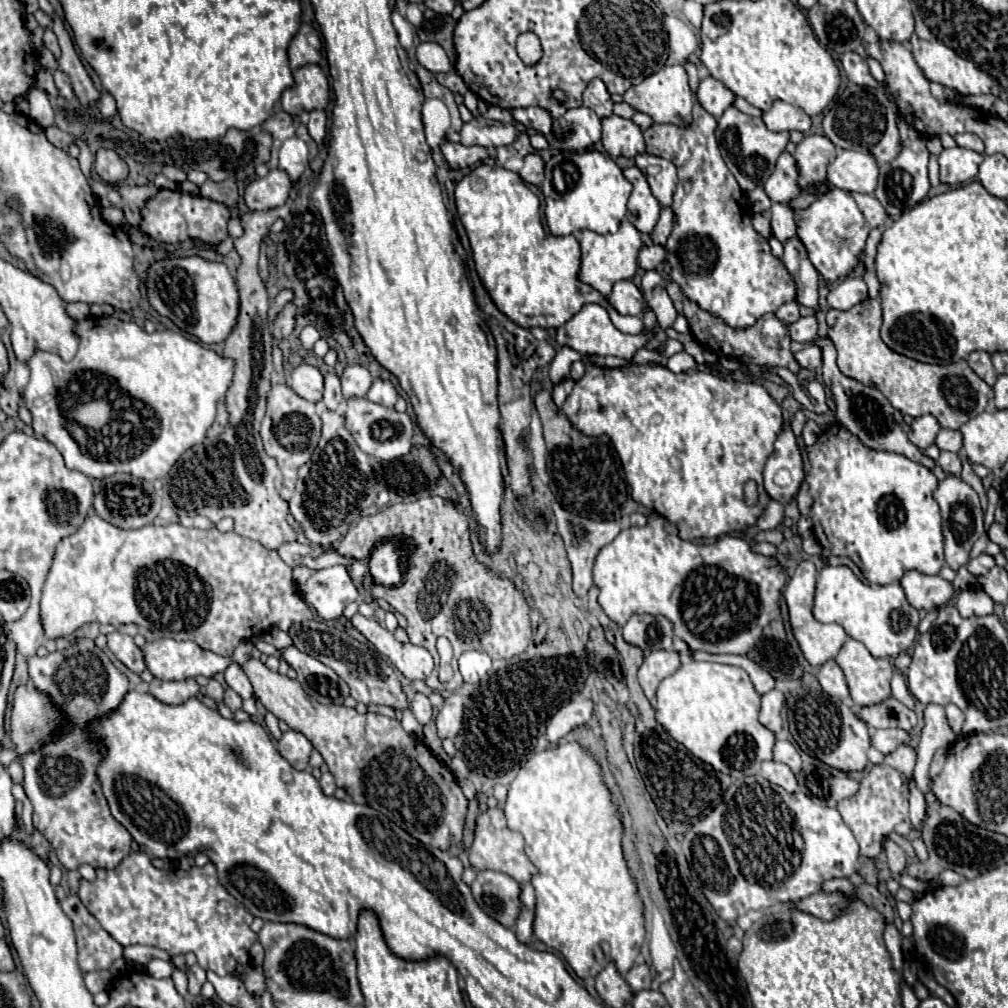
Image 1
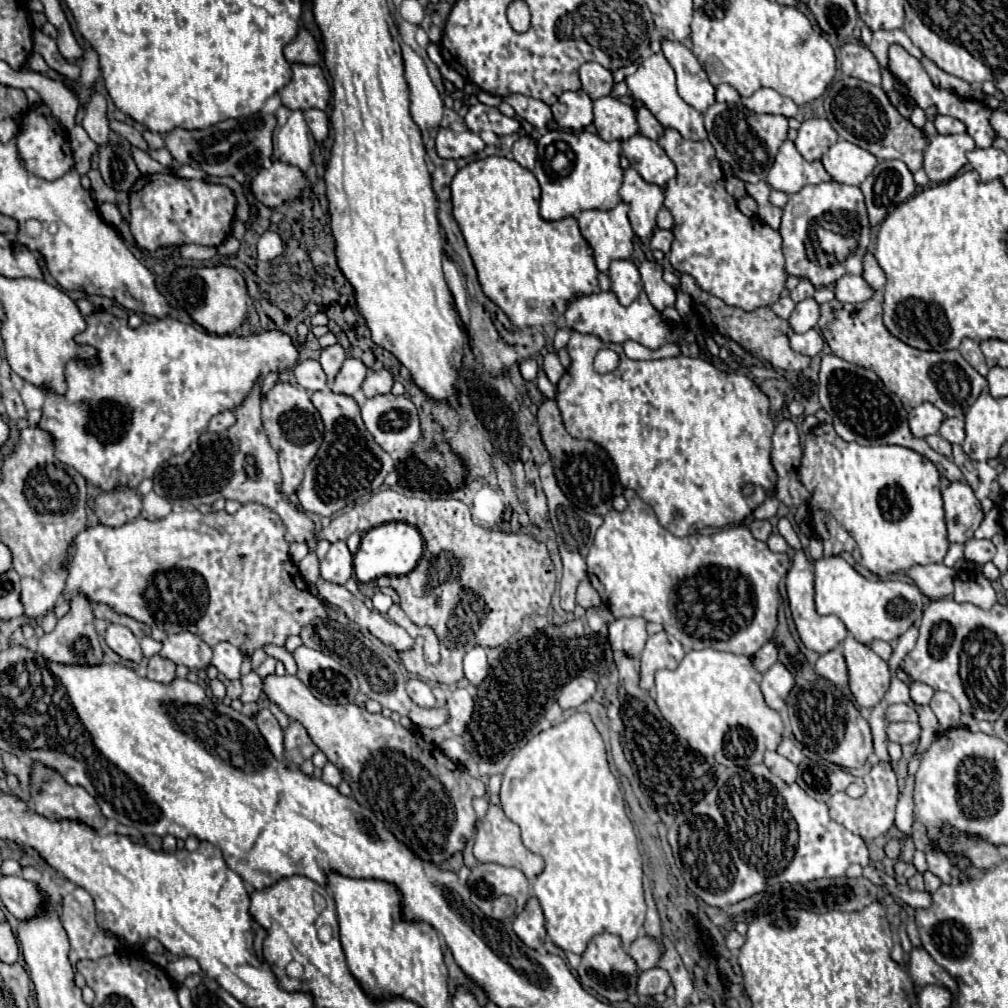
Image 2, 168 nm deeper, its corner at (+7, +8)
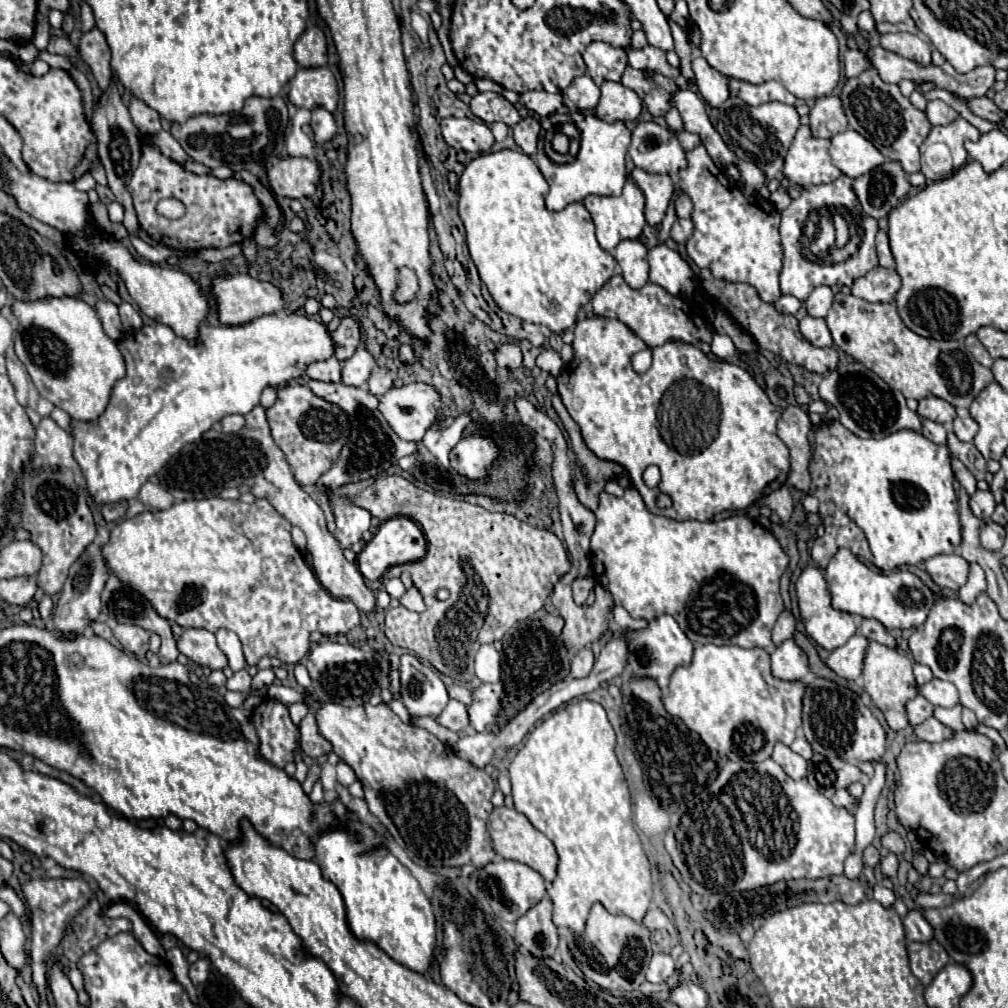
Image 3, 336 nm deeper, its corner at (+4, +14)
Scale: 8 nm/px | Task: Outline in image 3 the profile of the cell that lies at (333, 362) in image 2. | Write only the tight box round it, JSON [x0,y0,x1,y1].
[334,316,362,360]

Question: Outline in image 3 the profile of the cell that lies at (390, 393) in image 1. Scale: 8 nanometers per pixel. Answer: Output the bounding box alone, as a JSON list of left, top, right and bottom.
[368,366,392,396]

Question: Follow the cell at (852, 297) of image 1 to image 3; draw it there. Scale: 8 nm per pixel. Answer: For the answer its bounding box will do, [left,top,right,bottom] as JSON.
[852,266,900,302]

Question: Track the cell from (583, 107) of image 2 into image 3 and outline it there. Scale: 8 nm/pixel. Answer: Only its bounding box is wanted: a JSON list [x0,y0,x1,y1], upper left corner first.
[562,74,600,110]

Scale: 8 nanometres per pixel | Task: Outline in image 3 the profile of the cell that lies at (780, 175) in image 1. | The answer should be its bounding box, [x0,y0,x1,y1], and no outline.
[782,126,842,186]

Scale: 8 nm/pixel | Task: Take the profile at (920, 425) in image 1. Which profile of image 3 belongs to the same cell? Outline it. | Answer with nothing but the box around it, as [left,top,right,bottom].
[918,396,956,424]

